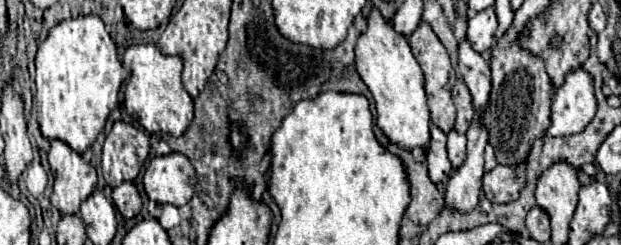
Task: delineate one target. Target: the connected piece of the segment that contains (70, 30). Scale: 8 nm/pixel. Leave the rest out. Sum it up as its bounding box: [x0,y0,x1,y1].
[36,16,124,154]

